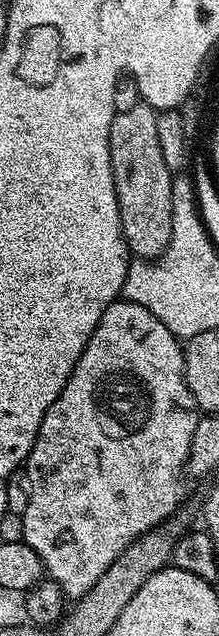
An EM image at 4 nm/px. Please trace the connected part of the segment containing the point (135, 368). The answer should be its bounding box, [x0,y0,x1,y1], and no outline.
[22,301,202,601]

